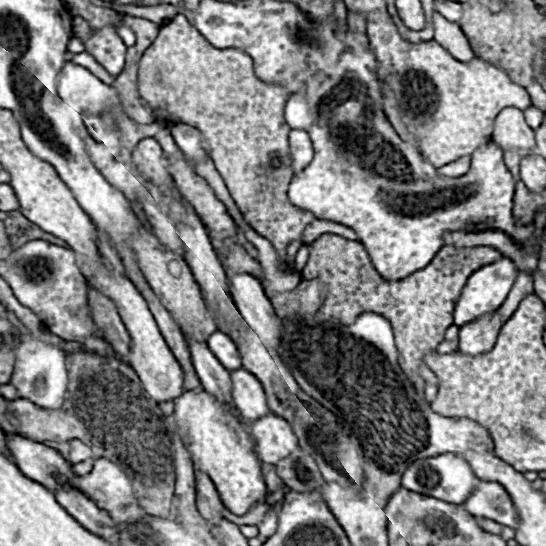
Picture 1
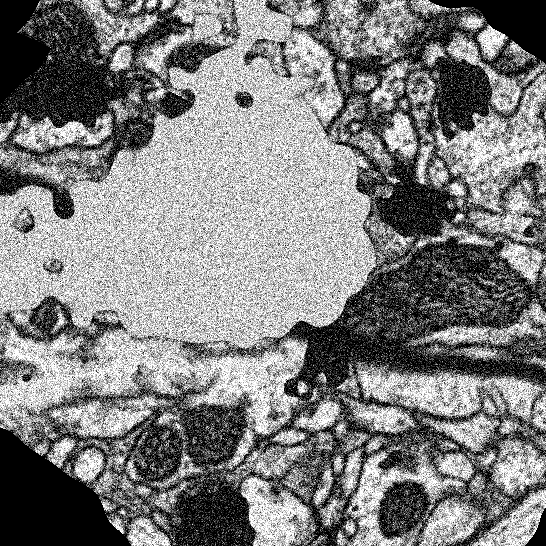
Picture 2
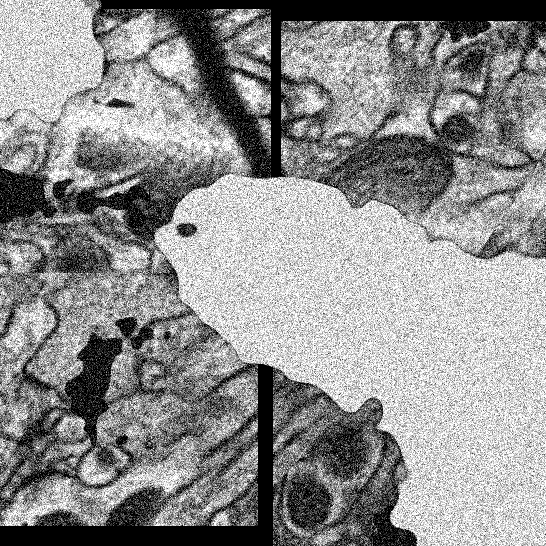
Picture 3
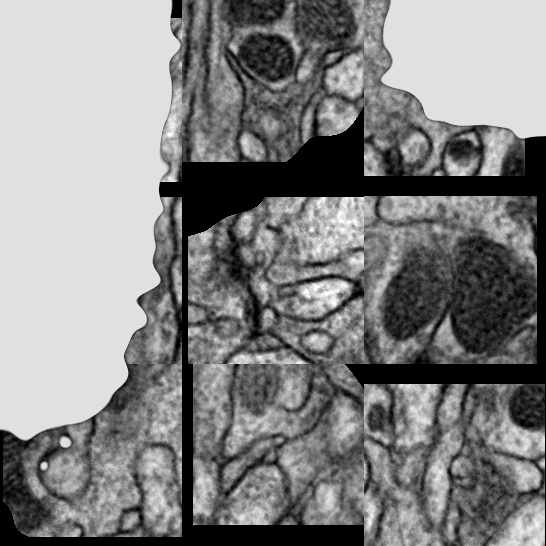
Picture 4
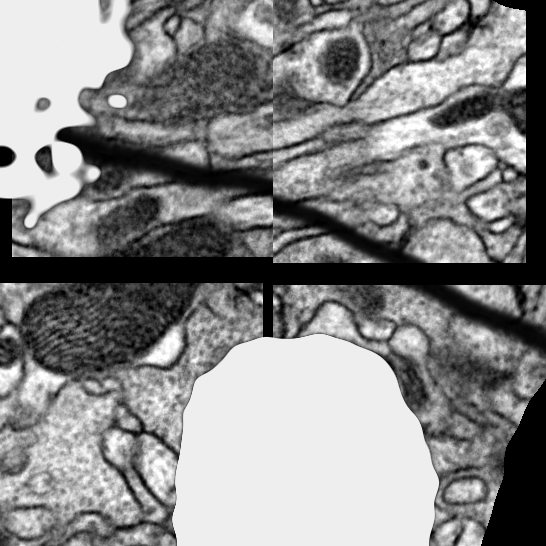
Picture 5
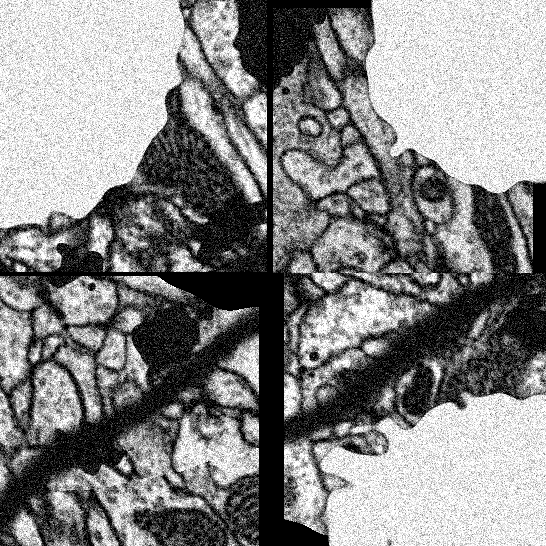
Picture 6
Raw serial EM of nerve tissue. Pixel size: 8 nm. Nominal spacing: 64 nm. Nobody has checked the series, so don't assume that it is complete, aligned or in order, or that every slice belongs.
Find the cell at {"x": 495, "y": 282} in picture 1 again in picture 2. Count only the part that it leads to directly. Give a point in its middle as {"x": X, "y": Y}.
{"x": 397, "y": 132}

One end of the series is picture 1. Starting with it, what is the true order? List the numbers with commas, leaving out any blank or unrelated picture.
1, 5, 3, 4, 2, 6

